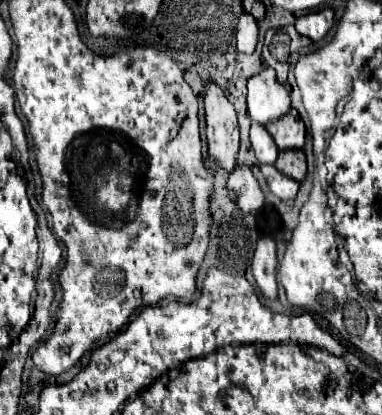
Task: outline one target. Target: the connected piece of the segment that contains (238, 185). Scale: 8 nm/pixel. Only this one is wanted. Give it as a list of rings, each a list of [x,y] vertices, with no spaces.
[[[242,165],[228,175],[228,195],[244,213],[258,213],[264,205],[264,195],[256,177],[248,167]]]

